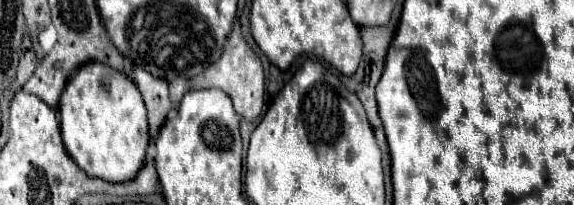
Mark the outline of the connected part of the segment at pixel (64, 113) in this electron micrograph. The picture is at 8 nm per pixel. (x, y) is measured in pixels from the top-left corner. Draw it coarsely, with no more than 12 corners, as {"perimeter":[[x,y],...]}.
{"perimeter":[[87,62],[59,100],[65,148],[113,184],[149,132],[133,80]]}

